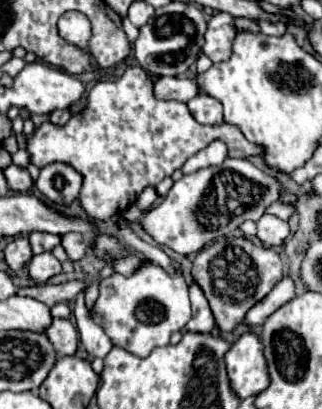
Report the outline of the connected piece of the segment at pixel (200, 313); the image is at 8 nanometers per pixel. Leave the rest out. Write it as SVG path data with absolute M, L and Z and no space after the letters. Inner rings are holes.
M193 283L189 287L189 295L191 295L191 305L193 305L193 317L187 323L187 331L197 331L197 333L211 333L215 327L209 303L201 291L201 287L197 283Z

